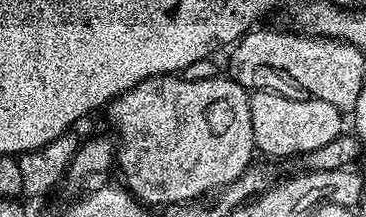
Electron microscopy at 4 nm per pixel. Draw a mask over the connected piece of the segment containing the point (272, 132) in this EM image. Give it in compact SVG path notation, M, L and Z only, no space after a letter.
M258 90L250 94L252 136L259 155L267 154L270 158L290 158L293 154L303 156L324 147L324 144L336 140L343 133L343 111L332 108L332 104L319 98L297 97L285 98L270 90Z

